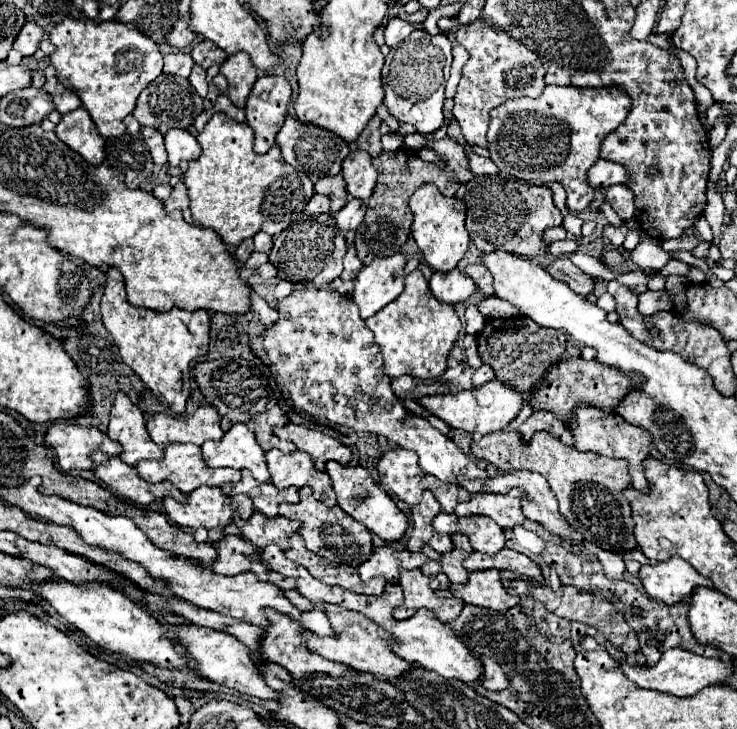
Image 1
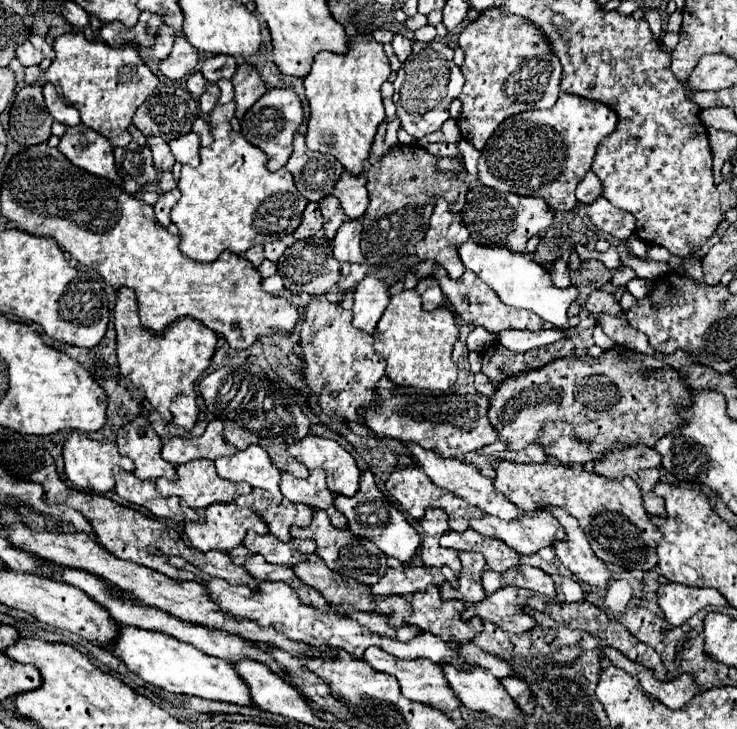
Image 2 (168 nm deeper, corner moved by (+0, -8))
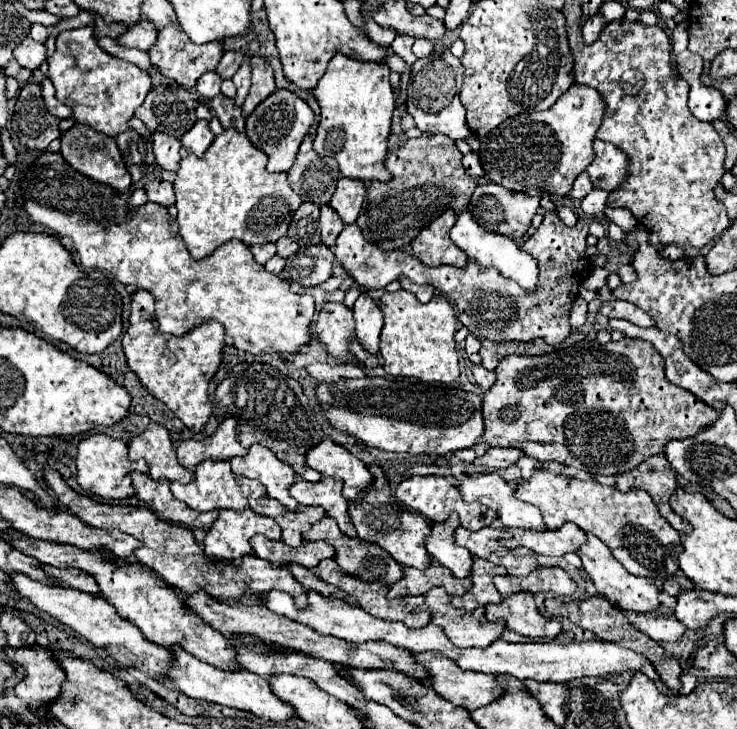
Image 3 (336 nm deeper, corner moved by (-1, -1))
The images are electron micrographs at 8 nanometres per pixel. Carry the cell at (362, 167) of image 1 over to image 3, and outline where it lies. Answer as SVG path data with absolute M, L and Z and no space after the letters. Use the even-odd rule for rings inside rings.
M338 179L336 193L330 199L330 205L336 209L336 213L342 217L344 223L354 223L360 215L362 203L364 203L366 185L360 179Z

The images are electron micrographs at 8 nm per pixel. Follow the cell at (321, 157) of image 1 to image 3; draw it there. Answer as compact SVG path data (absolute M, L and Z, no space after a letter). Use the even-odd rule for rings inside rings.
M310 135L304 137L288 175L292 179L292 189L296 189L296 193L300 193L304 201L312 201L316 205L330 201L340 179L336 161L332 157L316 153Z

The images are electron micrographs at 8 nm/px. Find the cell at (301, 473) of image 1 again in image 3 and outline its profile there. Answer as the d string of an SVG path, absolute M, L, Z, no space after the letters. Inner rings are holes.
M324 477L318 483L308 483L304 479L298 479L290 487L290 495L300 503L300 505L320 505L326 509L330 517L338 521L338 527L354 537L354 525L348 515L348 501L342 497L342 481L334 477Z

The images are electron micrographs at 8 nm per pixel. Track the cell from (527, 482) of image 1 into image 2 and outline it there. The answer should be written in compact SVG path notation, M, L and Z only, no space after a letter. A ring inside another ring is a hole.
M553 508L551 514L557 516L557 520L567 530L567 540L555 544L555 554L559 556L563 566L569 568L581 582L589 584L593 590L607 588L609 580L613 578L611 570L607 568L607 564L603 564L603 560L595 556L595 552L591 552L589 540L577 520L567 516L567 512L563 512L561 508Z

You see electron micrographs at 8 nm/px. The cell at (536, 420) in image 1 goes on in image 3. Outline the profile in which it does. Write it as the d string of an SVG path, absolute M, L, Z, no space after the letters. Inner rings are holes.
M494 447L494 449L488 449L488 453L482 455L482 457L478 457L474 463L476 465L486 465L490 469L500 469L500 467L516 465L516 461L520 457L524 457L522 449L514 449L514 447L500 449L500 447Z

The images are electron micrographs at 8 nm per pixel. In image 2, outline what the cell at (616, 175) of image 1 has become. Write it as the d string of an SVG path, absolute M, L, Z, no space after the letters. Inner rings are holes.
M587 172L587 176L581 180L581 184L575 190L575 196L581 204L591 204L595 198L599 198L603 192L603 186L595 172Z

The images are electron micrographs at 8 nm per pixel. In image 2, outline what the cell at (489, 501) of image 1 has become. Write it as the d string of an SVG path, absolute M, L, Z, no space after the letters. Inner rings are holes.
M537 512L537 516L521 514L511 522L485 514L479 520L473 518L471 528L483 536L505 542L523 556L537 554L541 548L551 548L555 542L567 540L565 528L549 512Z

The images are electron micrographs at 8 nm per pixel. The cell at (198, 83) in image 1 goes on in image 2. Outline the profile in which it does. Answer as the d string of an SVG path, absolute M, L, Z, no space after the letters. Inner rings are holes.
M209 84L209 86L207 86L207 92L199 98L199 108L201 108L201 112L203 112L205 116L209 116L209 114L213 112L217 100L219 100L219 86L217 86L217 84Z

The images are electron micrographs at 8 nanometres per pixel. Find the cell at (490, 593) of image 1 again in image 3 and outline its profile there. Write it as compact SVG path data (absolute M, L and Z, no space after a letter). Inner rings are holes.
M518 591L512 593L510 597L502 599L500 609L504 611L504 621L506 627L526 635L526 637L540 637L540 639L554 639L560 631L562 625L554 619L546 619L534 605L534 599L528 591Z

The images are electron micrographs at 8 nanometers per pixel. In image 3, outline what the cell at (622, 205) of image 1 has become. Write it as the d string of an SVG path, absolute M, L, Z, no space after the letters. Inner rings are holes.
M592 189L592 193L588 193L588 195L582 199L582 211L584 211L588 217L598 217L598 219L602 219L606 205L608 205L608 193L606 193L604 189Z

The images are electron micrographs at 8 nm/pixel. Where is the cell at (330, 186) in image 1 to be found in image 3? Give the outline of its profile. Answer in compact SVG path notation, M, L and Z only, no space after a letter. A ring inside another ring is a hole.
M322 205L322 211L320 211L320 235L322 235L322 243L326 247L334 247L334 241L338 237L338 233L342 231L344 223L340 221L338 213L334 213L334 209L330 205Z

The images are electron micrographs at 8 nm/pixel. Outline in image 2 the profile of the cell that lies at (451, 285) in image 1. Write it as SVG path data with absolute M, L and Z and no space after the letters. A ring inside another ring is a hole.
M435 284L429 286L429 288L421 294L421 300L423 300L423 308L425 308L425 310L435 310L435 308L439 308L439 306L445 304L445 296L443 296L441 288L435 286Z

